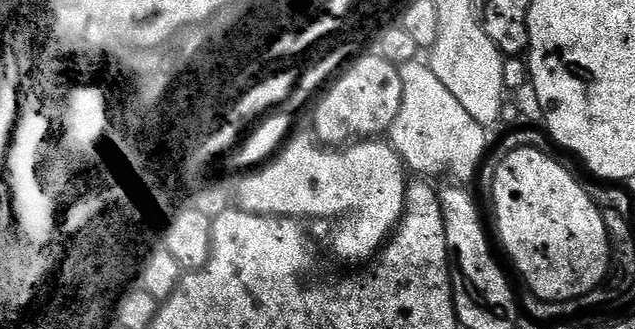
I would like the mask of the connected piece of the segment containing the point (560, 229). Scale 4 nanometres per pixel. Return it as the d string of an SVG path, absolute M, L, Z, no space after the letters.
M525 146L522 150L513 150L497 166L497 171L493 174L493 214L497 217L497 234L501 237L501 242L505 245L505 250L509 253L511 261L517 265L519 273L525 277L525 282L537 293L538 299L547 302L563 302L567 298L582 298L585 294L594 293L598 289L597 285L608 275L611 270L611 247L609 245L609 233L605 227L605 221L601 215L602 207L593 203L593 198L577 183L577 178L561 162L556 162L553 158L548 158L541 150L536 150L533 146Z

